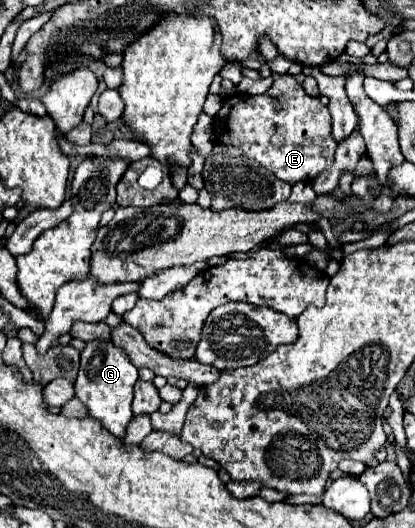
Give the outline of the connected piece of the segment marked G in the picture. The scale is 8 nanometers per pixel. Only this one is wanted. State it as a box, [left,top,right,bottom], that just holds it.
[75,340,137,438]

